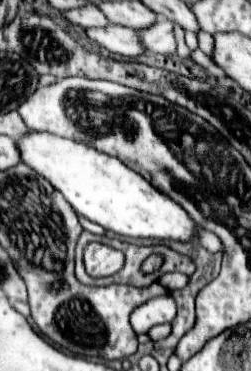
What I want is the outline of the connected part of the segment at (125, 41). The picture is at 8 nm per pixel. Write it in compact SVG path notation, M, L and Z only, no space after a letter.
M109 24L105 28L87 28L85 32L93 42L107 48L109 52L115 52L121 56L143 54L143 44L139 42L139 36L131 28Z

